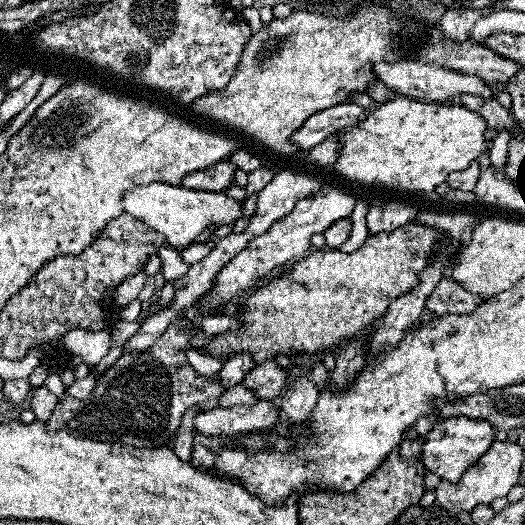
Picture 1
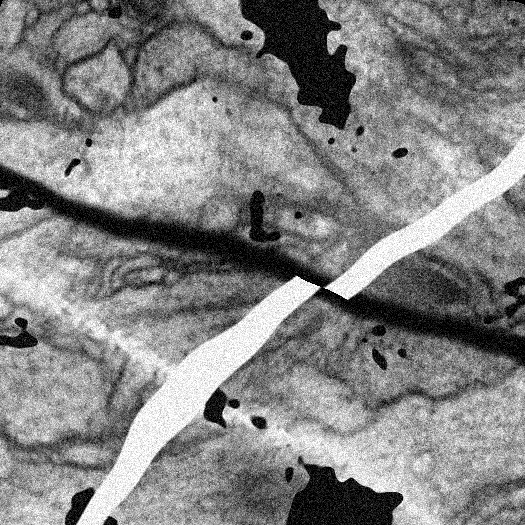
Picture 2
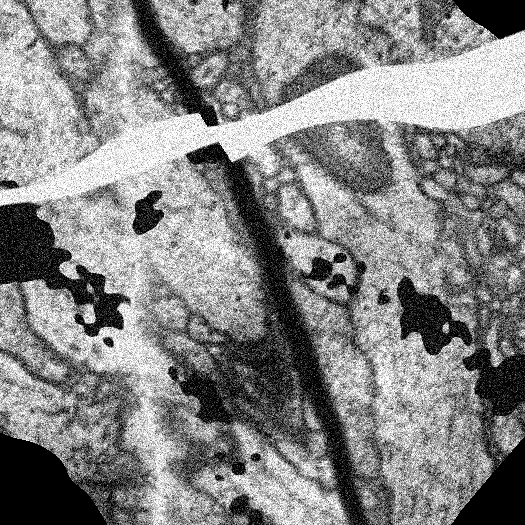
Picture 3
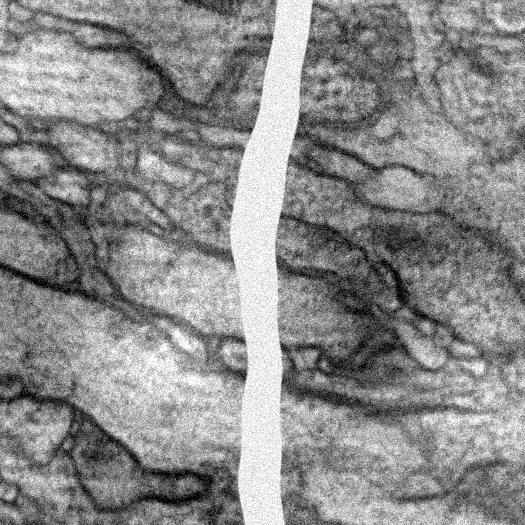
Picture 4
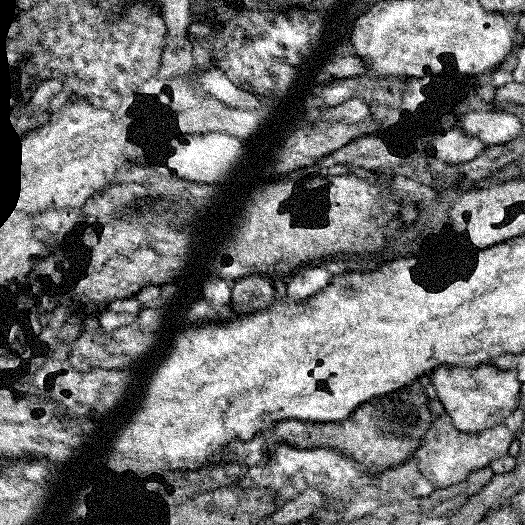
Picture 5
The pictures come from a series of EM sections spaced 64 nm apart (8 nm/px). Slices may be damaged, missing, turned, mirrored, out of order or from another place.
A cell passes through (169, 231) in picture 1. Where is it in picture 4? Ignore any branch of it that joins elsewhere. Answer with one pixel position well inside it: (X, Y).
(398, 189)

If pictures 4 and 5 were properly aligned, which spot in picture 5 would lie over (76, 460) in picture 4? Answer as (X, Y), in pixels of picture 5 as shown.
(427, 423)

